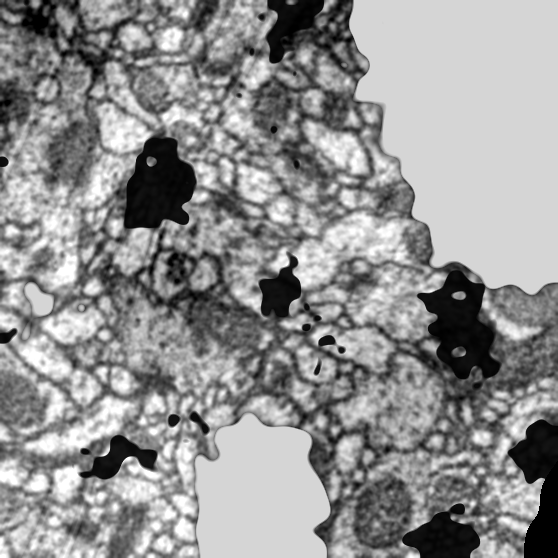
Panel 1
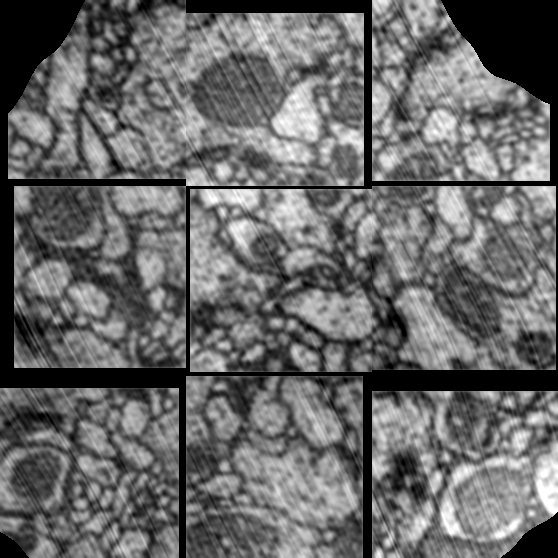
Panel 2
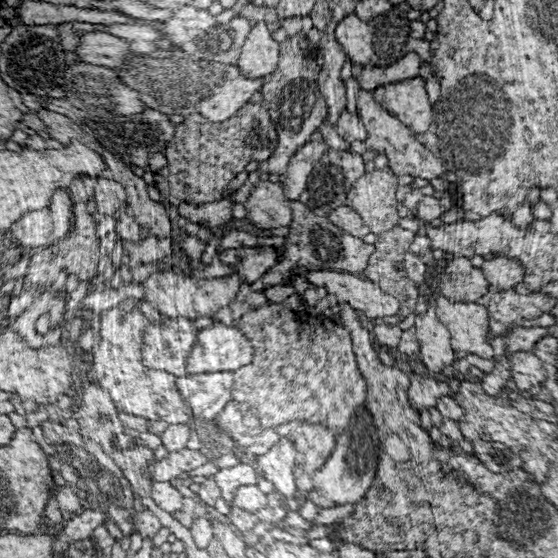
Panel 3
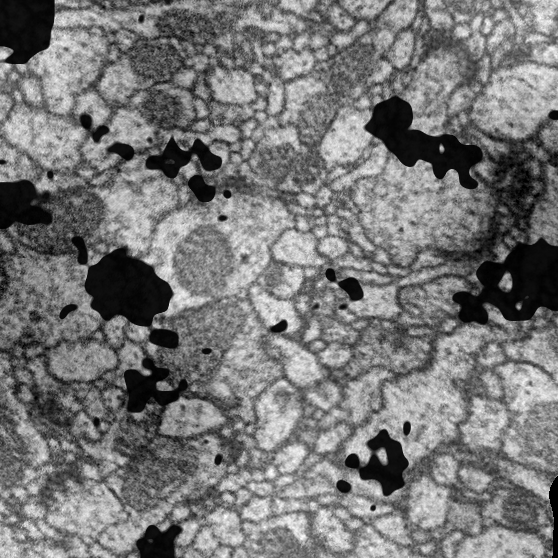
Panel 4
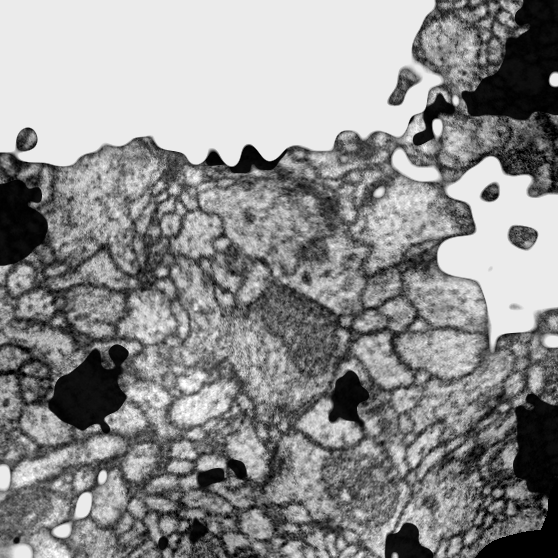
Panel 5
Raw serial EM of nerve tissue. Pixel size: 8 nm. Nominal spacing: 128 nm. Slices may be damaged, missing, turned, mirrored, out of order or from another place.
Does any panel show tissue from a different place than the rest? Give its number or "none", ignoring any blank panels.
none

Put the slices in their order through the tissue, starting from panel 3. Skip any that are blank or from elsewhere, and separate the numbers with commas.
3, 2, 1, 5, 4

